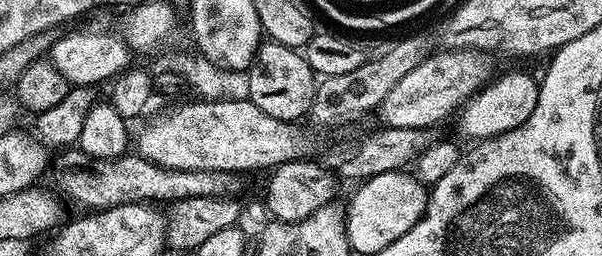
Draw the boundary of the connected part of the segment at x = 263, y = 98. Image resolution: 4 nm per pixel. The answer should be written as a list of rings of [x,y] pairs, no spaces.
[[[273,41],[263,42],[254,57],[254,66],[250,68],[248,78],[248,98],[260,109],[264,109],[268,117],[296,123],[309,116],[310,106],[314,103],[316,76],[301,50]]]

